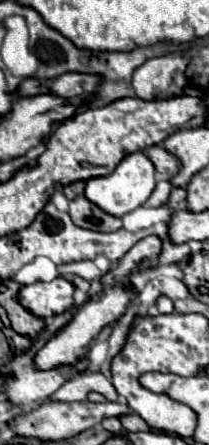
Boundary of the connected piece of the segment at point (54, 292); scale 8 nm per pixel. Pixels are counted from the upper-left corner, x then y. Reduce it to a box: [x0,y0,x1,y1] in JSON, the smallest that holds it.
[20,278,74,318]

